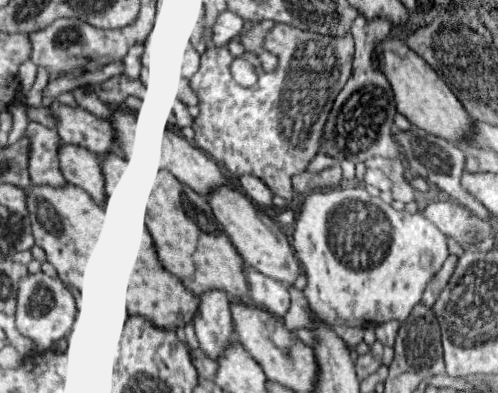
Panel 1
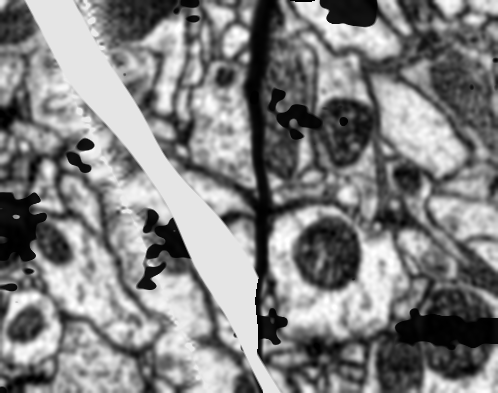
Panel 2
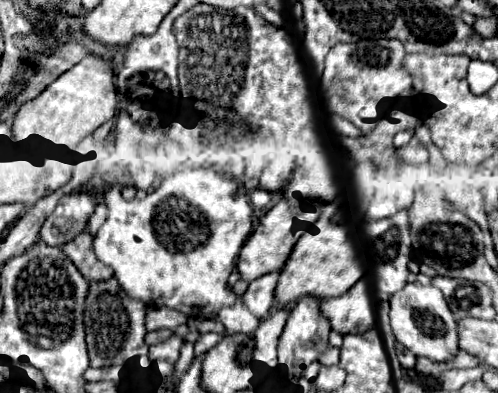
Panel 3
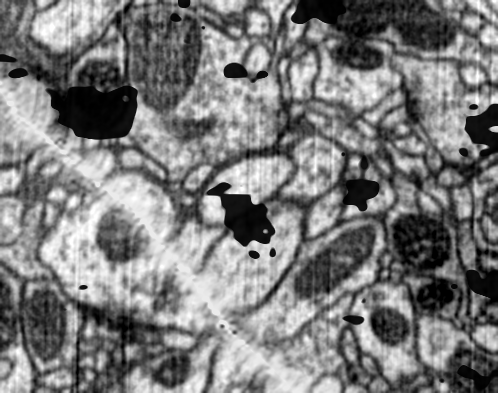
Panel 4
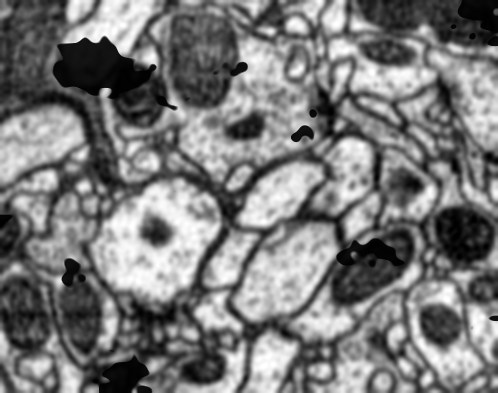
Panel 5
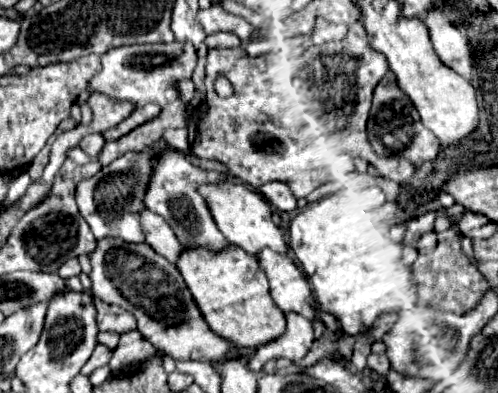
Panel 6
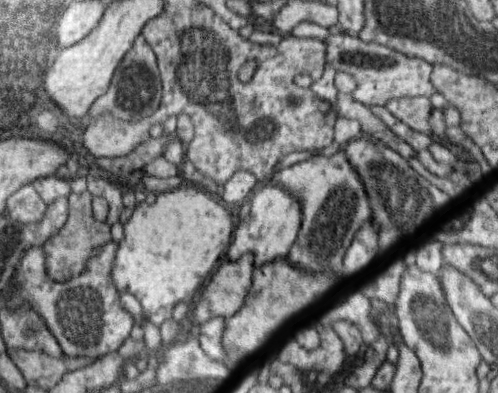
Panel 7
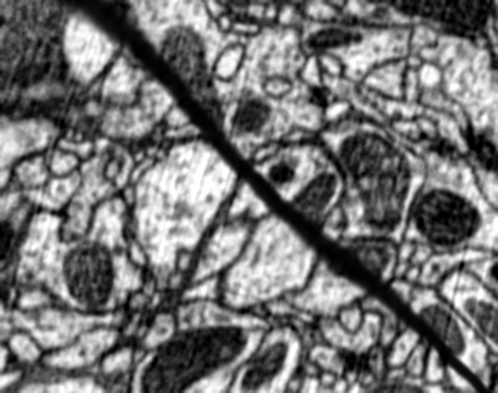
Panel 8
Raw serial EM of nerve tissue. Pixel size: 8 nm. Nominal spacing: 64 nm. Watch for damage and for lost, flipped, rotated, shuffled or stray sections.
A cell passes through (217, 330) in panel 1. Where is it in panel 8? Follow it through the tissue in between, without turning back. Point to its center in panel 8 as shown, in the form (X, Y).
(261, 381)

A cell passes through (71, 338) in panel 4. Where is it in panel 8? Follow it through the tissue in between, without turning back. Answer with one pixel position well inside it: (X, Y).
(94, 274)

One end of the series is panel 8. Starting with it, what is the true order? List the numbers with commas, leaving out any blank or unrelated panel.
8, 7, 6, 5, 4, 3, 2, 1

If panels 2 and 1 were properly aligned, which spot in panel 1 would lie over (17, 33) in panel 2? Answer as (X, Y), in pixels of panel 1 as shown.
(28, 17)

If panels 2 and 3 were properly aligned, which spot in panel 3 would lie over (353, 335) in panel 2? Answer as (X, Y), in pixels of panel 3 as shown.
(157, 303)

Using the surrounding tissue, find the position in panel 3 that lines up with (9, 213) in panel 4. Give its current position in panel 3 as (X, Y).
(66, 207)

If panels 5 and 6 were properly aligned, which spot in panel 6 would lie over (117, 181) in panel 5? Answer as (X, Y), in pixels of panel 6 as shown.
(402, 221)

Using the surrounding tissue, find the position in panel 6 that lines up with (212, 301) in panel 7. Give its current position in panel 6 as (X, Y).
(307, 304)

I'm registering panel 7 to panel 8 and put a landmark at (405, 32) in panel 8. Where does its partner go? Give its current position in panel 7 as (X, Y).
(425, 68)

